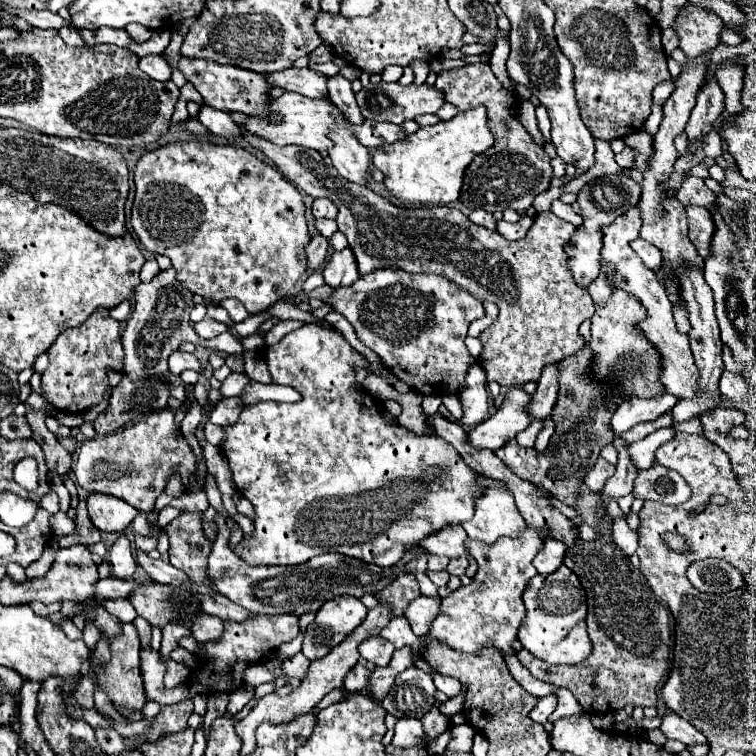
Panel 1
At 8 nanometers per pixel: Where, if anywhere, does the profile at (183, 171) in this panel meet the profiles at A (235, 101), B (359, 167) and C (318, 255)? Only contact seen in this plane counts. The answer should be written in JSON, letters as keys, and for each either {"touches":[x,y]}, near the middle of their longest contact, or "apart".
{"A":"apart","B":"apart","C":{"touches":[305,256]}}

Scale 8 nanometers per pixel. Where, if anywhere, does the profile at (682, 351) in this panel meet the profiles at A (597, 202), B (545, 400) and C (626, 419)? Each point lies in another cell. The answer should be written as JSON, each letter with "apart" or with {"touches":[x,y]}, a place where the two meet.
{"A":{"touches":[619,215]},"B":"apart","C":{"touches":[672,393]}}

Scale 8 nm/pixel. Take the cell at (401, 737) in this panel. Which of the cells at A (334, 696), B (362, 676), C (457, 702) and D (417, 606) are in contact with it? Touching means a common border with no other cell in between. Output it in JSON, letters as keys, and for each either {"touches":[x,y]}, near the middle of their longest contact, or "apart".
{"A":"apart","B":"apart","C":"apart","D":"apart"}

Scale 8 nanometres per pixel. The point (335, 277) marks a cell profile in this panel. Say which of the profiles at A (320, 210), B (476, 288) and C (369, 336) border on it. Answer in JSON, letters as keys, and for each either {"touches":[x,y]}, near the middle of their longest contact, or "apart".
{"A":"apart","B":{"touches":[355,260]},"C":{"touches":[347,285]}}

